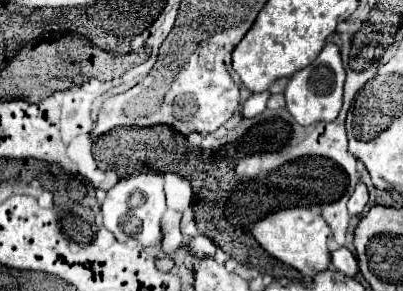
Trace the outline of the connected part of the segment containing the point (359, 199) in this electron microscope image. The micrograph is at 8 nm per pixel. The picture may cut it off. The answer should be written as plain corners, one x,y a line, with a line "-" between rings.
357,183
357,189
355,189
355,193
351,195
351,199
347,203
349,215
351,217
361,215
363,209
365,209
365,205
367,205
367,187
365,187
365,183

